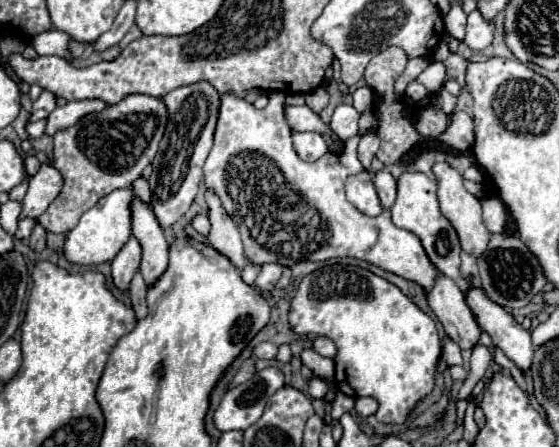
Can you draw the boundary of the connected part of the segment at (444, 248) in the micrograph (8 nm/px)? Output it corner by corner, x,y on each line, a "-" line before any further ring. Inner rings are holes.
403,173
397,183
395,205
389,209
393,223
397,227
401,227
401,229
407,229
407,231
415,233
421,239
421,243
423,243
423,247
425,247
431,263
443,275
455,279
455,283
459,285
459,289
463,293
467,293
467,283
463,281
463,277
459,273
459,253
461,253
459,239
457,239
457,233
451,227
449,219
439,209
437,183
433,179
429,179
425,173

